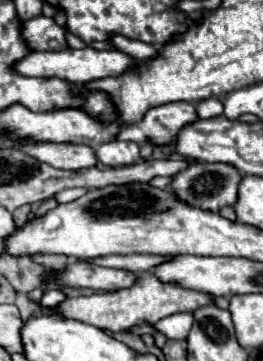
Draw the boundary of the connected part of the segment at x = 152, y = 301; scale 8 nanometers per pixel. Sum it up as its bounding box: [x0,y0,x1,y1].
[45,272,211,332]

